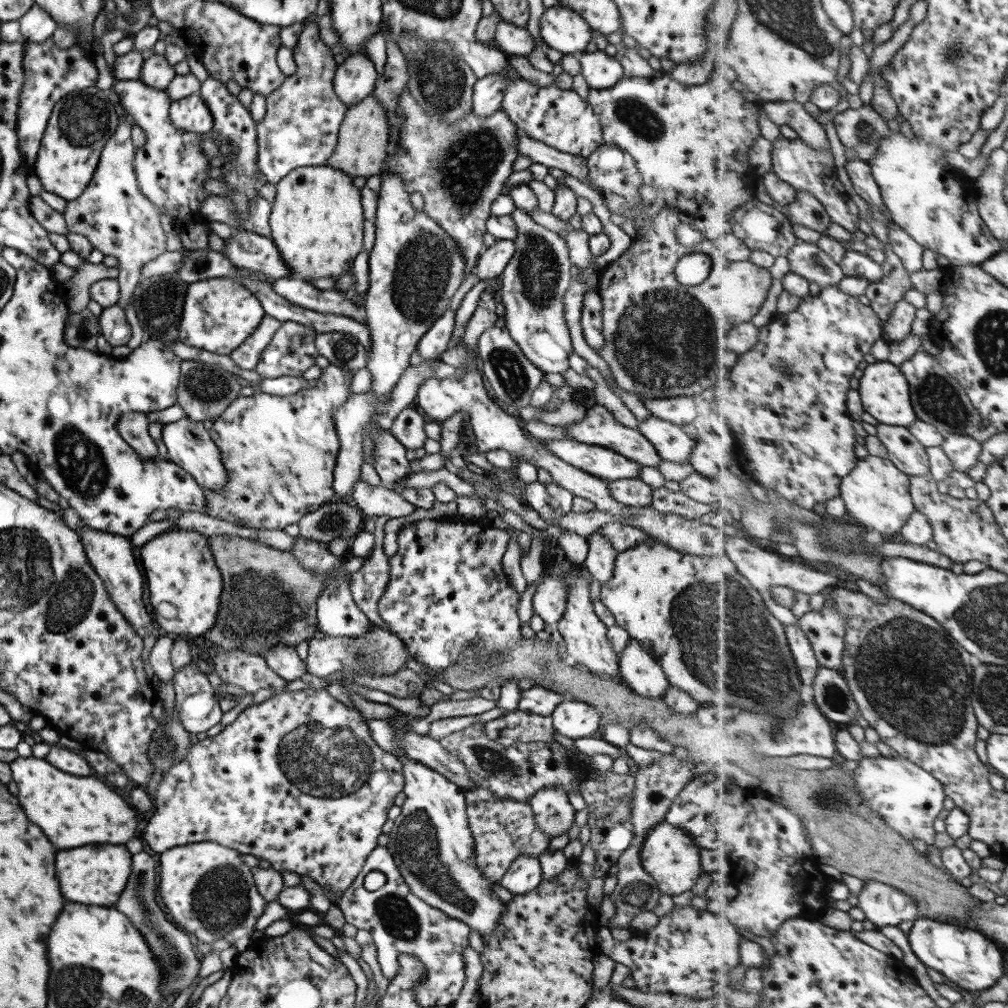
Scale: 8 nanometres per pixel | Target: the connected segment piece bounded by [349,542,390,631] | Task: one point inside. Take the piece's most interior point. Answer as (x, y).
(367, 585)

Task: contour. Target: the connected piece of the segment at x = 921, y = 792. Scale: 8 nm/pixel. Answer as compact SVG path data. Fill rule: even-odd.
M900 755L898 758L866 757L855 765L854 778L858 782L858 790L862 792L866 802L870 802L873 810L877 811L889 823L890 827L898 830L898 834L905 835L910 840L924 840L930 846L936 844L936 836L938 836L936 820L946 813L944 804L946 804L946 796L948 795L945 783L937 775Z

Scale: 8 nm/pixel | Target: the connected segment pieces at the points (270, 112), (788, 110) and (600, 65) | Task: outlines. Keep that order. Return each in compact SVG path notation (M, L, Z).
M317 23L304 25L294 48L296 72L287 76L277 90L266 96L264 120L256 124L258 158L256 164L267 182L276 184L291 170L303 166L324 165L334 154L338 144L340 125L349 106L340 102L334 92L337 64L334 56L322 41Z
M761 101L763 108L766 108L768 116L780 124L780 126L790 126L796 130L810 145L816 149L831 149L830 140L825 126L822 126L808 109L804 108L804 103L796 101Z
M604 51L573 53L580 61L582 74L589 86L594 90L612 88L625 74L621 61L609 56Z

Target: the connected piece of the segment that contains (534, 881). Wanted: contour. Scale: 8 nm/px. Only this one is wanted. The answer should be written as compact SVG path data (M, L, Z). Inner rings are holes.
M520 856L510 864L499 885L504 886L512 894L528 894L543 880L540 860L534 856Z

